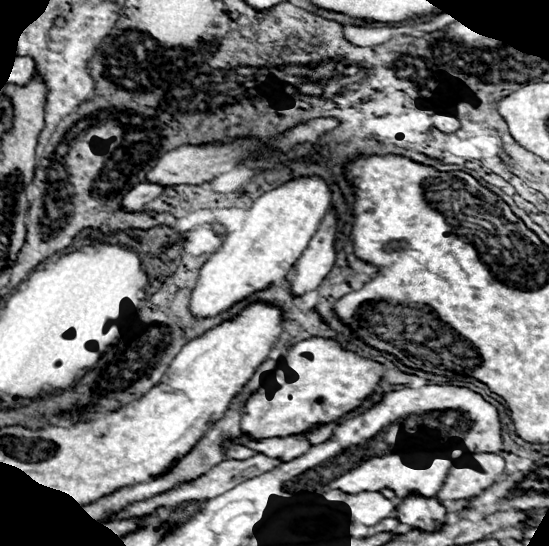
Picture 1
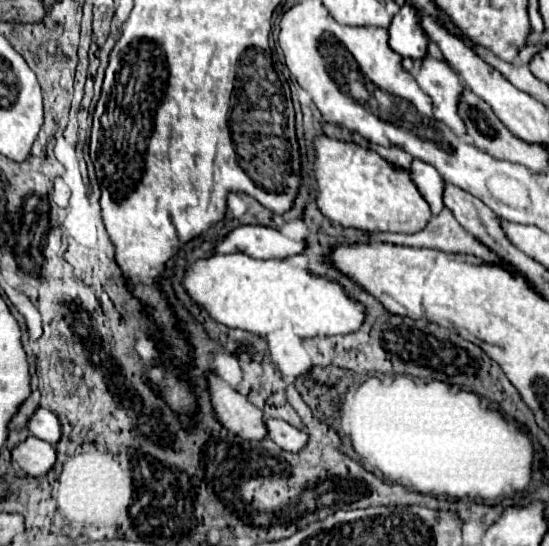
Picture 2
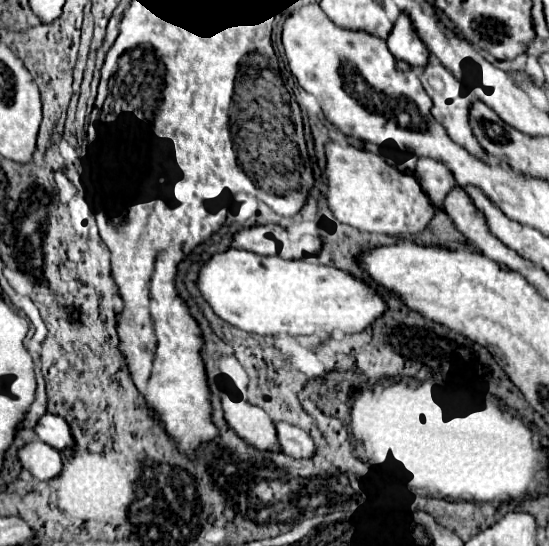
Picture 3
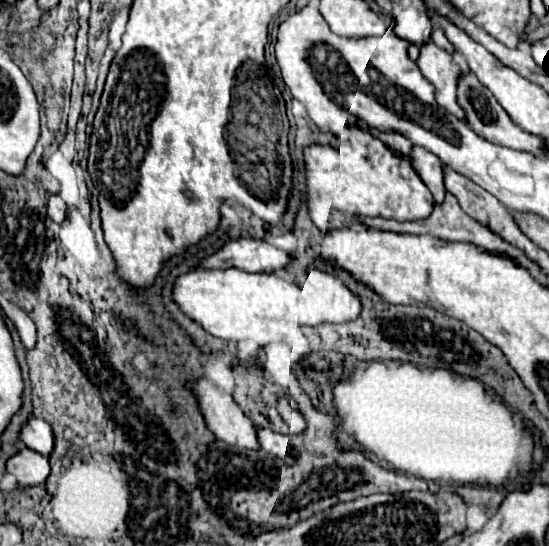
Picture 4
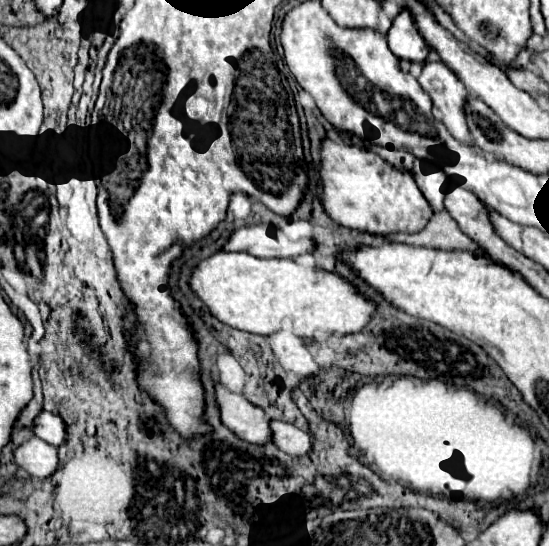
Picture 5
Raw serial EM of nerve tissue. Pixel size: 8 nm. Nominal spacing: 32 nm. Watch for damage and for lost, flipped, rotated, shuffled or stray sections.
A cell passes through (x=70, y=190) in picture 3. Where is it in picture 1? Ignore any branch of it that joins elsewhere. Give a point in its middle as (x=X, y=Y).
(x=447, y=123)

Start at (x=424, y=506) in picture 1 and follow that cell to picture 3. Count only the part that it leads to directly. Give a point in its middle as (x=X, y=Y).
(x=404, y=43)

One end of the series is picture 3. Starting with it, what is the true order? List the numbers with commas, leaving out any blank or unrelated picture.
3, 5, 2, 4, 1

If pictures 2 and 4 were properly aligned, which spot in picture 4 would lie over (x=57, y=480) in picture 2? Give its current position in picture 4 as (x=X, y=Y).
(x=54, y=493)

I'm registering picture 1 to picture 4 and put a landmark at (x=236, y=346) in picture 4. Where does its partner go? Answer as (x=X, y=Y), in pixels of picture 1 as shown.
(x=240, y=212)

